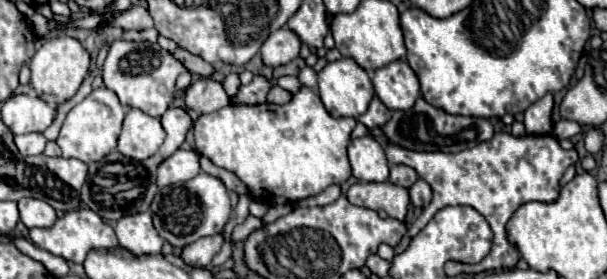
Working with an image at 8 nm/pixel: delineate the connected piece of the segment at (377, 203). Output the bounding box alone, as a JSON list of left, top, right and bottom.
[346,182,410,220]

